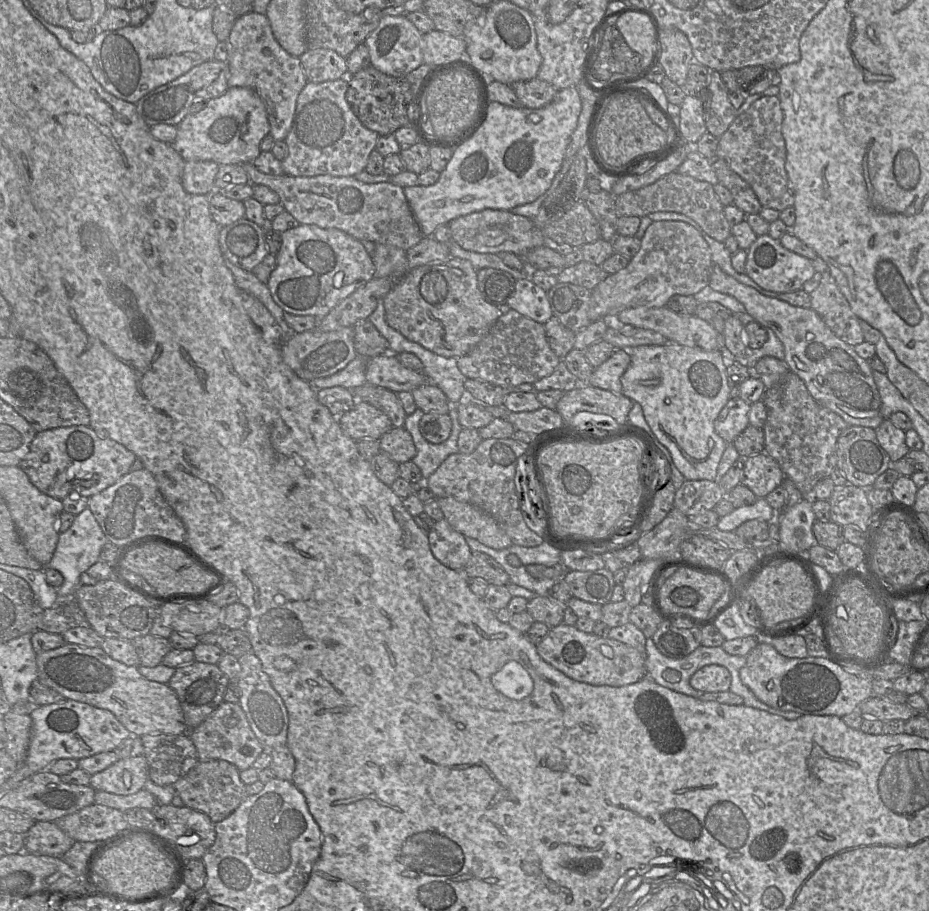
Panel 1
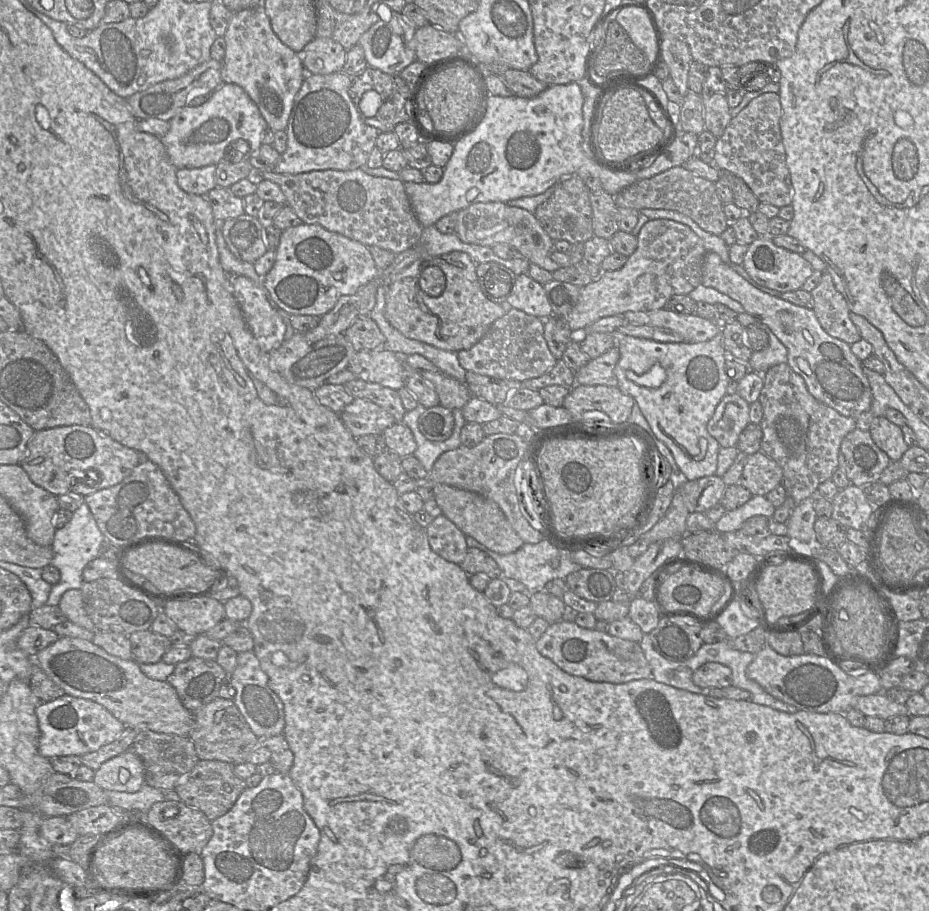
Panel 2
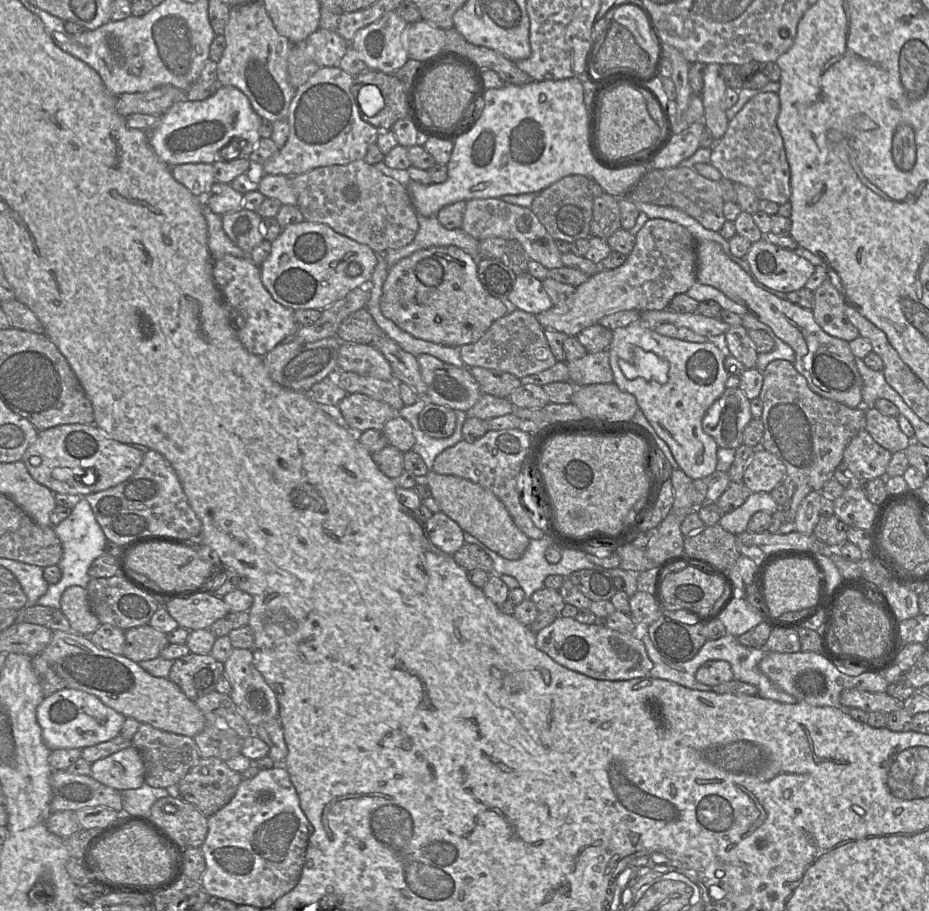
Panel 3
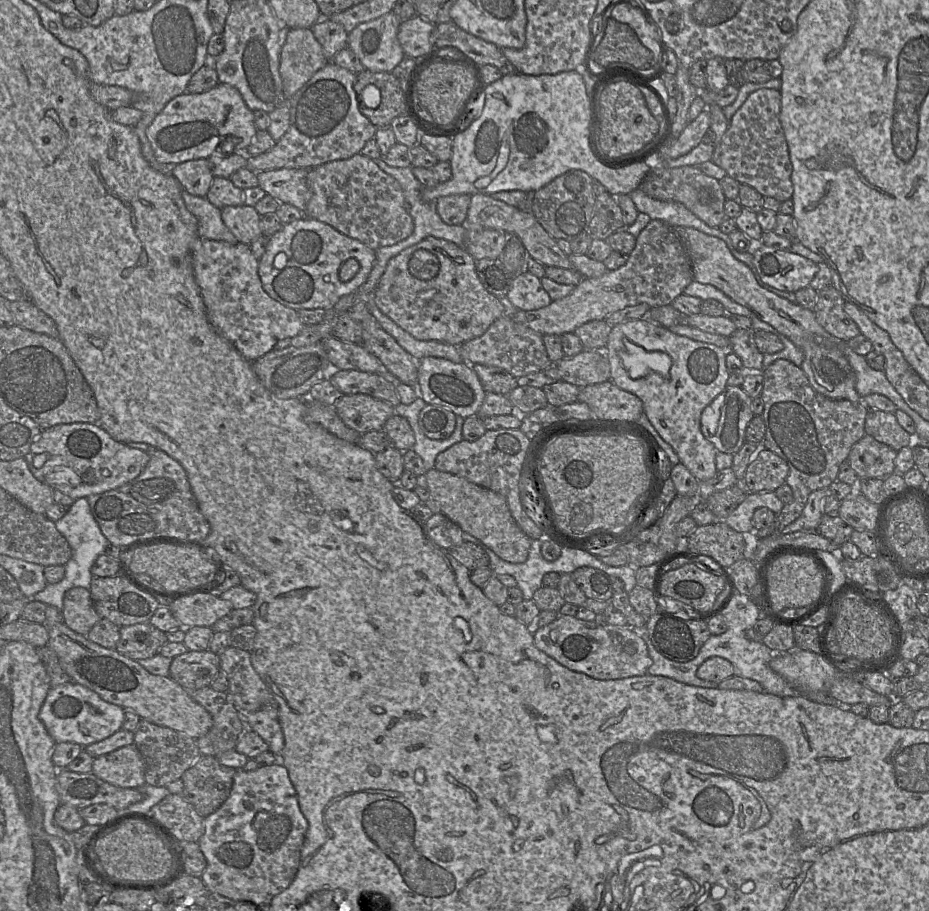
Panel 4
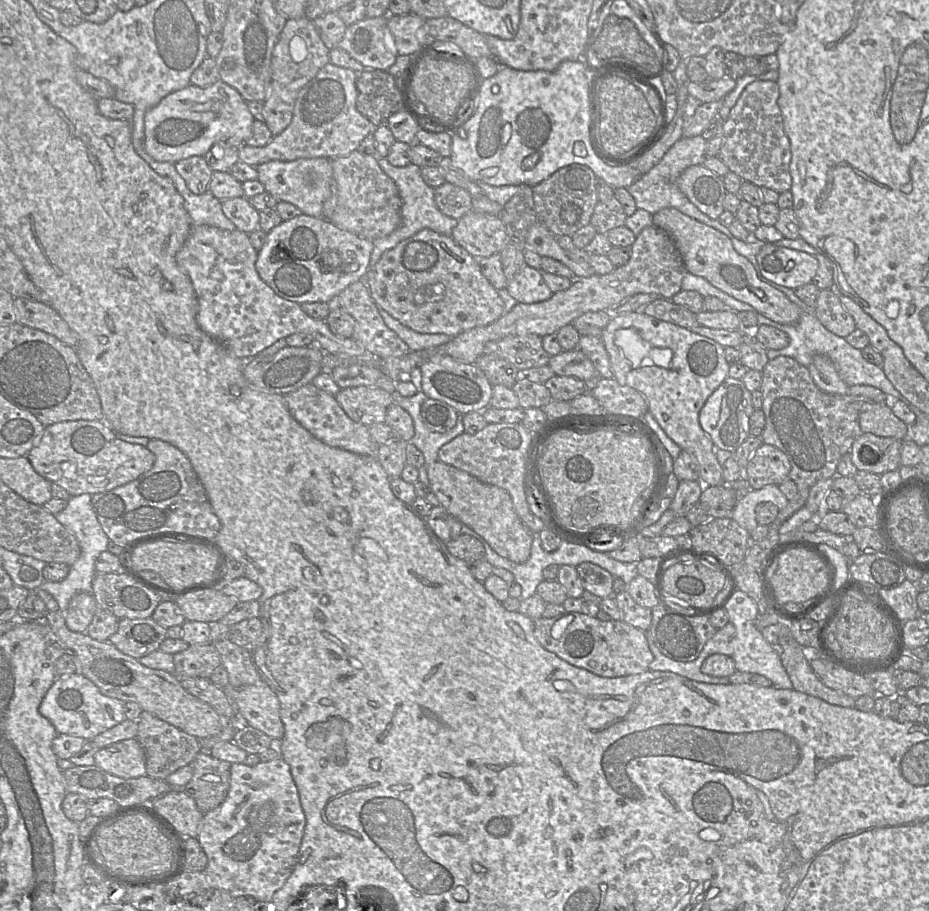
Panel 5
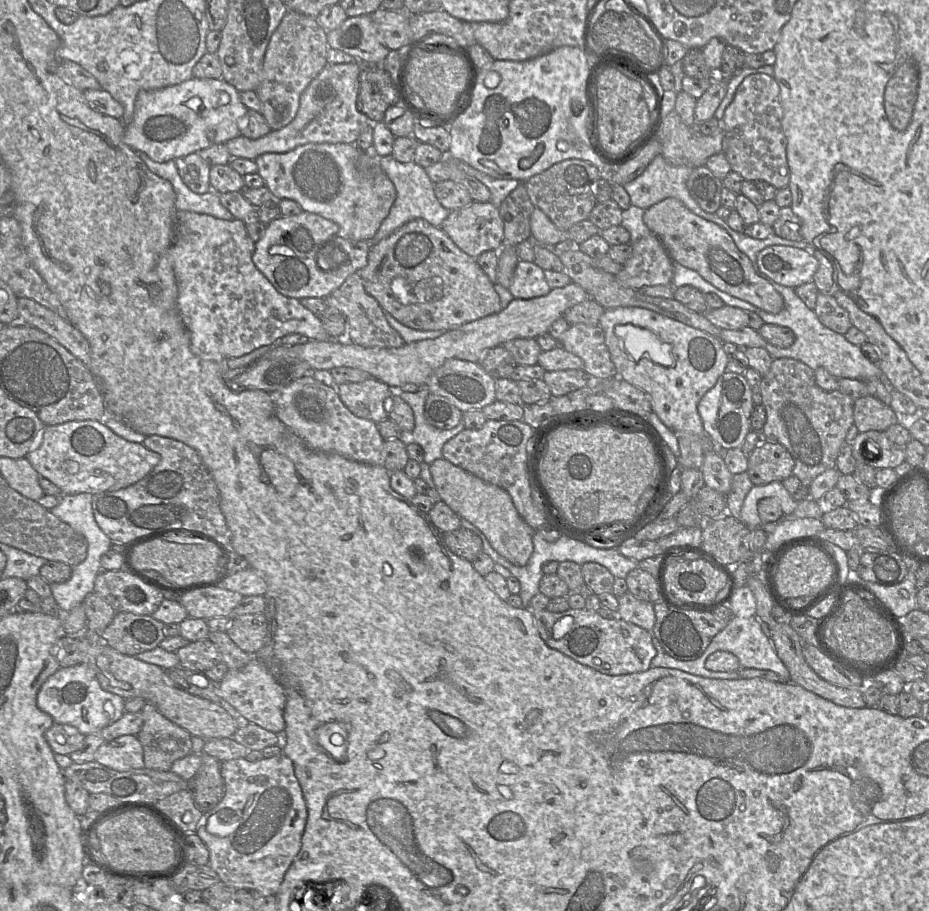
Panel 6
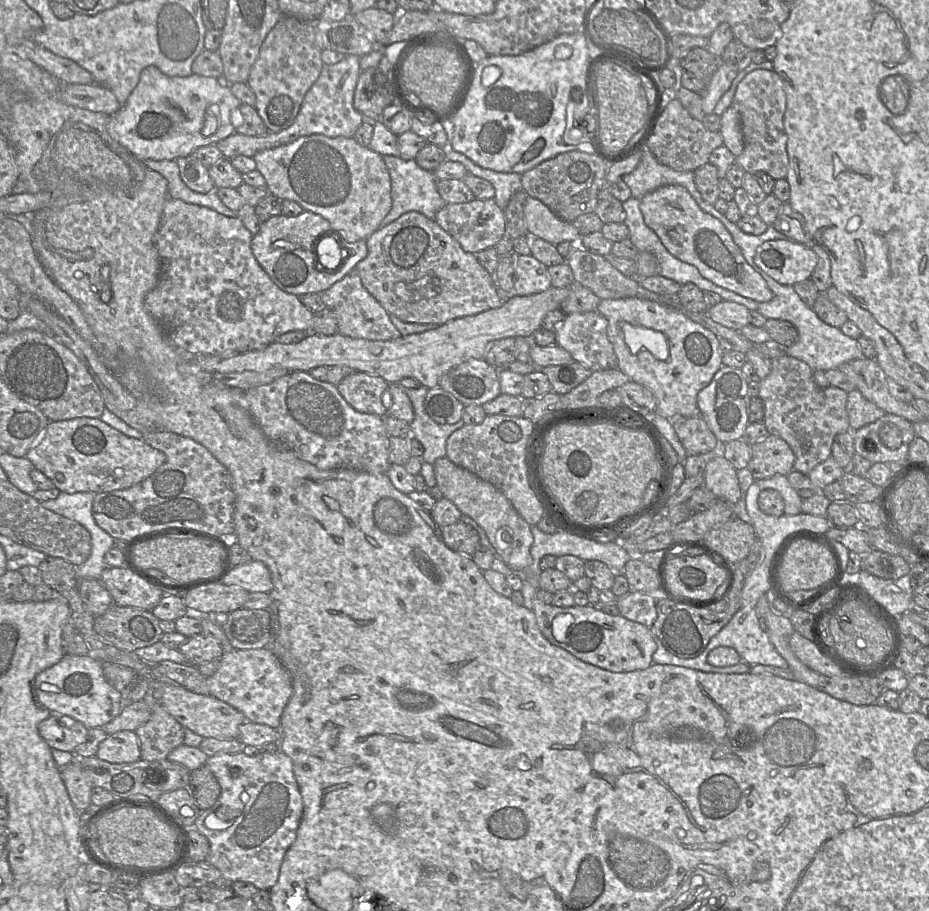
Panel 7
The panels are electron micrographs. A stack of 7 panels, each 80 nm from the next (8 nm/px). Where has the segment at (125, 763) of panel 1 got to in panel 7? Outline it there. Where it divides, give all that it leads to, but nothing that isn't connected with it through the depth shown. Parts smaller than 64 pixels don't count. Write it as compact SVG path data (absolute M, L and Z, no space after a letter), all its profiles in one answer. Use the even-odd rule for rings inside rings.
M119 731L107 736L95 755L110 763L133 763L141 759L140 746L134 731Z

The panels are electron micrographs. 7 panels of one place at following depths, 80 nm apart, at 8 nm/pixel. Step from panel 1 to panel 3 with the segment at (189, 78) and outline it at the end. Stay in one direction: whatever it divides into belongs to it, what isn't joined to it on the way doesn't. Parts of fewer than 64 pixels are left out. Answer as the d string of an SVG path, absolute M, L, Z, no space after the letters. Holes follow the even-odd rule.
M164 85L148 92L123 93L117 95L116 110L125 118L134 113L162 116L174 103L186 100L186 91Z

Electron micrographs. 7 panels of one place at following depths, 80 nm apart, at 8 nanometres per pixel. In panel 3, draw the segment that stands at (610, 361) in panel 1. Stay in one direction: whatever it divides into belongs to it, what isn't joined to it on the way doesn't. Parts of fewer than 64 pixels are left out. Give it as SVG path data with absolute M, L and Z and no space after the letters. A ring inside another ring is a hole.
M607 350L587 353L584 357L567 362L569 382L575 387L613 383L613 372Z

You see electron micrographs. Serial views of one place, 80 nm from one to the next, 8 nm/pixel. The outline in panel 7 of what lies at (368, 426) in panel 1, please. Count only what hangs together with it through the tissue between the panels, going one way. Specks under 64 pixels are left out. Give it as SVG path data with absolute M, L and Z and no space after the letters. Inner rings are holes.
M354 371L346 376L337 386L342 397L357 411L386 417L388 410L382 403L383 393L389 389L389 383L380 376L373 376L364 372Z

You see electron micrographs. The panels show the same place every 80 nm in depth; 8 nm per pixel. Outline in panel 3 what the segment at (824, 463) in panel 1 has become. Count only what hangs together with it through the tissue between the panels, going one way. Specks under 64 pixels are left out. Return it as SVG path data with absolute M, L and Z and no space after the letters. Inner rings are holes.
M787 360L770 362L763 373L763 386L759 398L763 402L762 422L764 436L761 448L771 452L786 467L782 484L786 487L787 500L784 506L785 522L794 522L797 509L811 491L821 491L824 483L834 477L834 472L843 461L844 450L862 429L865 428L866 408L850 408L839 402L815 393L808 386L806 378Z

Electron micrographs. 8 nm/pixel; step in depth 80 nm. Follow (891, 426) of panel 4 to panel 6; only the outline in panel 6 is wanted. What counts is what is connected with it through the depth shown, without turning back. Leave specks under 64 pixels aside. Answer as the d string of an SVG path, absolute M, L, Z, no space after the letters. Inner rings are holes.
M872 395L855 400L853 414L859 432L884 431L894 424L905 421L890 405Z

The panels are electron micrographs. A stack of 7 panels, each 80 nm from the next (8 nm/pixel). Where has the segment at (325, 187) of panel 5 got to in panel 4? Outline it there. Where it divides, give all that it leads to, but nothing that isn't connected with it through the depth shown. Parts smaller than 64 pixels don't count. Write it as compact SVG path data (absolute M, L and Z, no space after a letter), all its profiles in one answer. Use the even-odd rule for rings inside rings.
M282 168L257 172L258 186L280 203L291 204L303 211L306 209L309 200L309 189L307 185L309 170L305 168Z

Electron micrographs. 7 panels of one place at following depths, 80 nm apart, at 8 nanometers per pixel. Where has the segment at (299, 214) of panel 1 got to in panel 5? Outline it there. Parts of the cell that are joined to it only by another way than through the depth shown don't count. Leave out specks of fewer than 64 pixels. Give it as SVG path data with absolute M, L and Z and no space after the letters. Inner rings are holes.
M355 150L348 156L332 160L332 168L335 188L334 193L324 203L322 218L342 230L372 242L389 236L401 226L401 196L398 187L379 166L376 155L368 155Z

